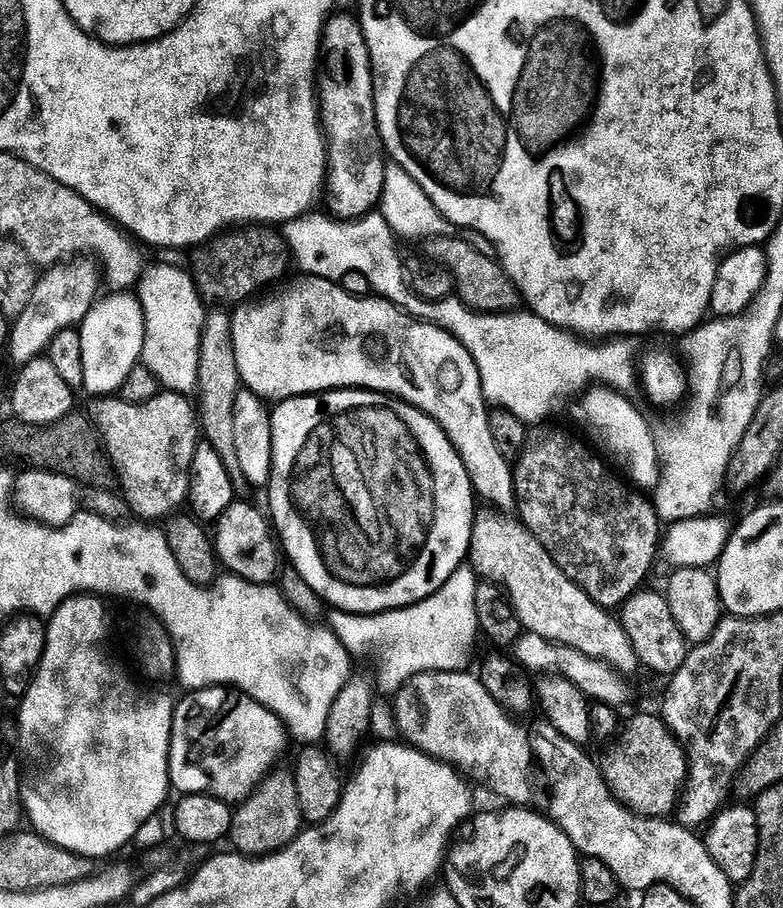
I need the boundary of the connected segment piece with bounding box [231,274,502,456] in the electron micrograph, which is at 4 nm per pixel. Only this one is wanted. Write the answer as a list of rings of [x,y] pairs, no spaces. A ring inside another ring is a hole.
[[[307,274],[297,277],[297,280],[289,279],[272,290],[277,292],[269,291],[263,298],[245,302],[231,313],[232,346],[238,374],[247,391],[271,402],[333,390],[376,392],[413,404],[418,411],[425,412],[440,427],[441,433],[449,436],[454,448],[472,444],[472,448],[464,448],[468,456],[472,456],[472,452],[502,456],[492,431],[488,429],[489,413],[484,412],[486,401],[480,390],[476,364],[464,345],[447,328],[436,322],[427,324],[424,320],[415,320],[407,316],[409,313],[405,309],[375,295],[352,296],[343,286],[331,280]],[[460,428],[472,428],[472,436],[464,440],[464,436],[460,436]]]

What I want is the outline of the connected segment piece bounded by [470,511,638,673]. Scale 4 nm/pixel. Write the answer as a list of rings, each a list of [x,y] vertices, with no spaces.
[[[483,511],[477,515],[470,555],[475,575],[485,576],[504,588],[503,595],[515,619],[521,620],[527,631],[553,644],[564,644],[595,660],[603,660],[625,673],[638,668],[636,652],[619,619],[611,611],[599,608],[582,589],[566,579],[537,540],[529,539],[528,544],[520,544],[521,528],[521,521],[516,518],[511,520],[508,516]]]

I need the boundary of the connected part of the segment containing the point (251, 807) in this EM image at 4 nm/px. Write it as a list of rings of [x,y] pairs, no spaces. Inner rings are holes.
[[[276,775],[265,778],[259,788],[233,811],[232,828],[228,831],[227,839],[232,840],[236,847],[233,849],[241,856],[272,856],[294,843],[302,831],[295,775]]]

